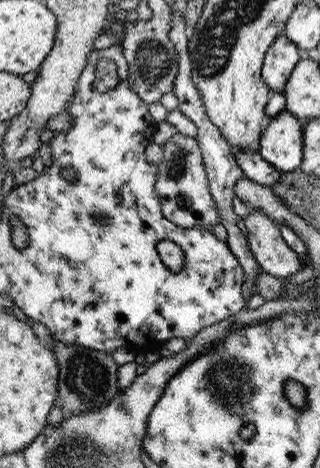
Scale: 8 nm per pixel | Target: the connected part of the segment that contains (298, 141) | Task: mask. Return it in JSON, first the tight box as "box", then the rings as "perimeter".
{"box":[259,110,304,171],"perimeter":[[[283,110],[266,121],[265,140],[260,140],[259,153],[278,171],[297,170],[304,162],[304,130],[291,111]]]}

